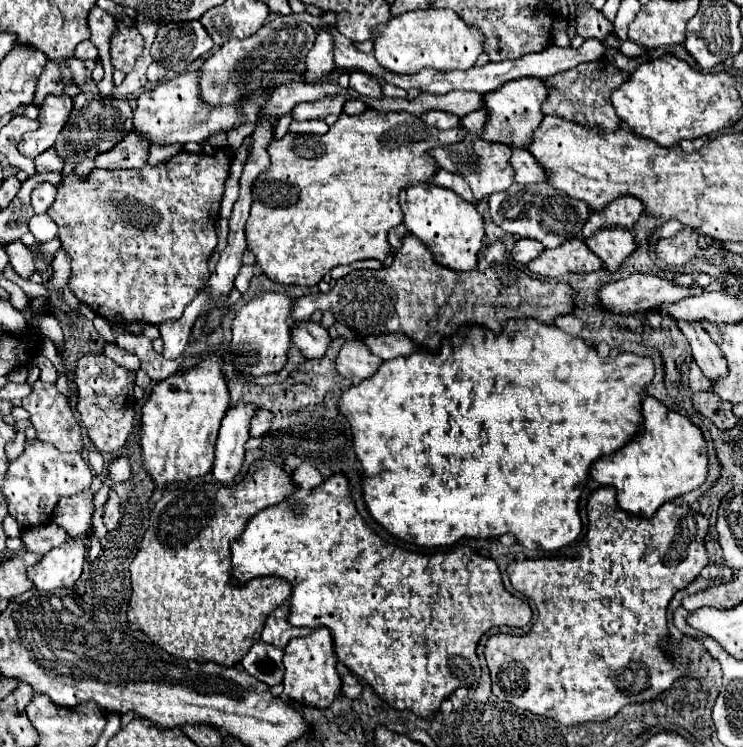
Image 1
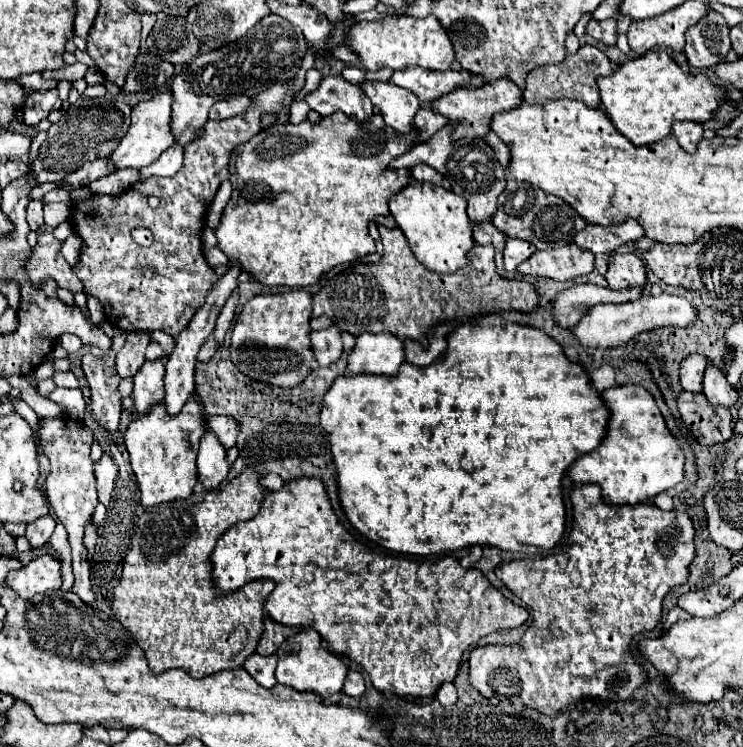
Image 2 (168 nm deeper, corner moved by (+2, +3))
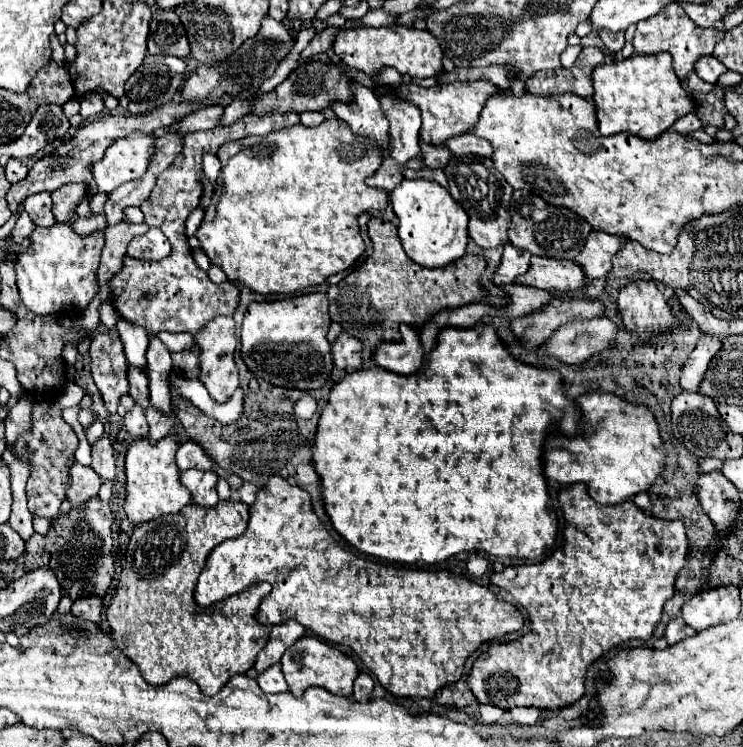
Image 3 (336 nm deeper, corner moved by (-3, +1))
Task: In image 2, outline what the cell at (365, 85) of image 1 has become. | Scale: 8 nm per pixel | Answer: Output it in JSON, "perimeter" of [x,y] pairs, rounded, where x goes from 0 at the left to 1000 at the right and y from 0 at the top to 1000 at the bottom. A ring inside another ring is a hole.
{"perimeter":[[[491,108],[486,119],[502,135],[502,141],[513,146],[513,154],[524,170],[537,178],[548,178],[556,170],[564,133],[553,122],[513,108]]]}

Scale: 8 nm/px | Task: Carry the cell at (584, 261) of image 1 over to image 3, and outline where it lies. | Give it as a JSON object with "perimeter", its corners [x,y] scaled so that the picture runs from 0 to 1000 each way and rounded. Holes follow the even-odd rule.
{"perimeter":[[[716,344],[713,360],[705,368],[697,368],[692,379],[738,390],[770,390],[786,384],[786,368],[773,349]]]}

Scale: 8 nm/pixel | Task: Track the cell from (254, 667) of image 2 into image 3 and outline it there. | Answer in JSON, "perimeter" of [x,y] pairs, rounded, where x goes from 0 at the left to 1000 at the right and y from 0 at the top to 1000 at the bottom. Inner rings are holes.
{"perimeter":[[[374,888],[361,893],[353,904],[347,904],[345,912],[347,912],[347,917],[355,928],[382,928],[382,925],[388,925],[385,909],[380,904],[380,893]]]}

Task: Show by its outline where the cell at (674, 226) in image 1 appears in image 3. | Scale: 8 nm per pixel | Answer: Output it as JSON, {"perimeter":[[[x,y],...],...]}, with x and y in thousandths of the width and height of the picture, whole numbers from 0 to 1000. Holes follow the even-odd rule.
{"perimeter":[[[797,309],[791,315],[786,333],[775,344],[775,352],[783,357],[789,376],[816,371],[821,365],[821,360],[824,360],[821,347],[824,347],[826,336],[832,336],[837,331],[840,323],[843,323],[840,317],[818,315],[810,309]]]}

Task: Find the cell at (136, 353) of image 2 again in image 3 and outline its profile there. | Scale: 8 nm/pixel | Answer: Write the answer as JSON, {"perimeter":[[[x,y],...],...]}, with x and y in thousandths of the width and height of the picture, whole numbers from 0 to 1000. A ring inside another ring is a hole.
{"perimeter":[[[175,491],[172,494],[172,510],[175,510],[175,531],[183,539],[191,539],[191,545],[197,548],[202,539],[199,539],[199,507],[197,507],[194,494]]]}

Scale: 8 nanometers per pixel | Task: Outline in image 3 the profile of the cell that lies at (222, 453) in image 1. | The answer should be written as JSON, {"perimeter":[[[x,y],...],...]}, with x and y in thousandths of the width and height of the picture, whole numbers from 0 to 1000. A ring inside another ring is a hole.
{"perimeter":[[[248,631],[242,636],[245,649],[256,657],[258,663],[258,673],[269,676],[269,679],[291,679],[293,673],[293,663],[291,663],[291,633],[285,631]]]}

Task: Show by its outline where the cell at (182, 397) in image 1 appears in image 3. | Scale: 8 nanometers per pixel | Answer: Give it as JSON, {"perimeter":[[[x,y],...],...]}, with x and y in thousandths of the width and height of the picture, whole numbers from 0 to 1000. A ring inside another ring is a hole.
{"perimeter":[[[226,582],[221,585],[218,590],[213,590],[210,596],[202,596],[199,588],[183,588],[175,593],[172,598],[172,606],[170,606],[170,665],[167,665],[167,687],[172,692],[175,700],[180,703],[188,703],[188,700],[197,700],[202,695],[213,695],[218,689],[226,689],[226,687],[240,687],[248,676],[256,673],[256,657],[250,652],[242,649],[242,631],[237,625],[237,617],[234,617],[234,609],[237,609],[237,598],[240,598],[240,588],[234,582]]]}

